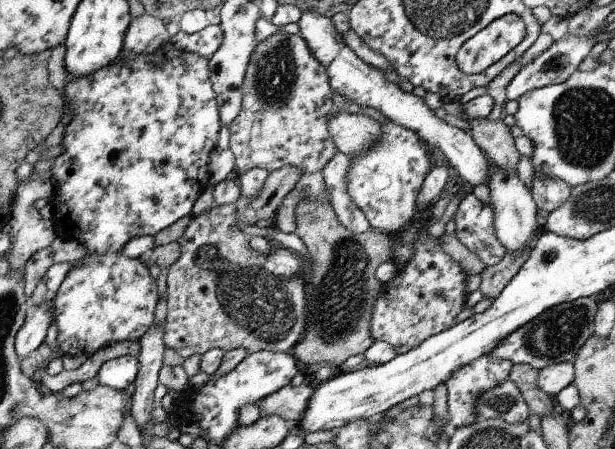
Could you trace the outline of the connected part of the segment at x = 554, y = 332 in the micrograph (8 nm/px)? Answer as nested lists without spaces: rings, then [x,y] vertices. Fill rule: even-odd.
[[[587,297],[547,309],[527,325],[522,325],[511,335],[503,337],[502,341],[487,353],[487,356],[510,360],[513,364],[531,365],[538,371],[552,364],[572,362],[579,347],[595,333],[594,318],[597,305],[595,297]]]

